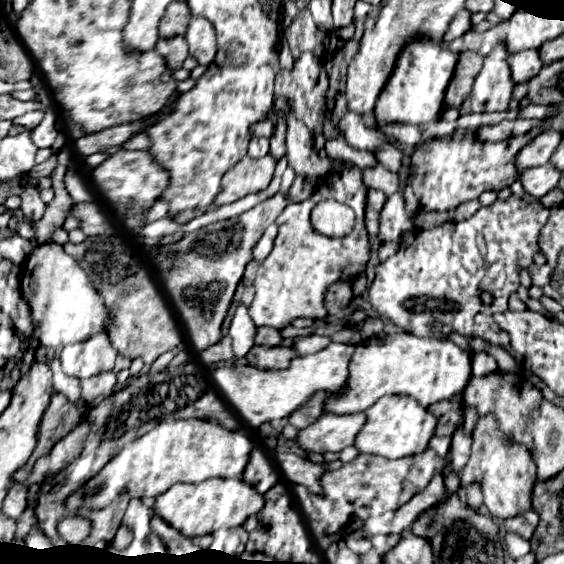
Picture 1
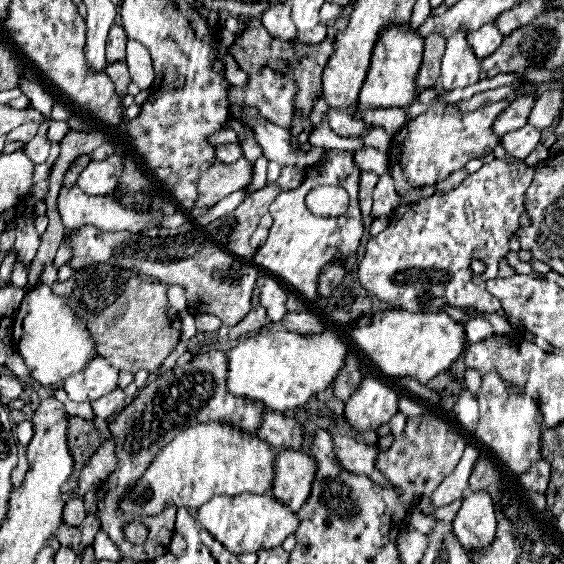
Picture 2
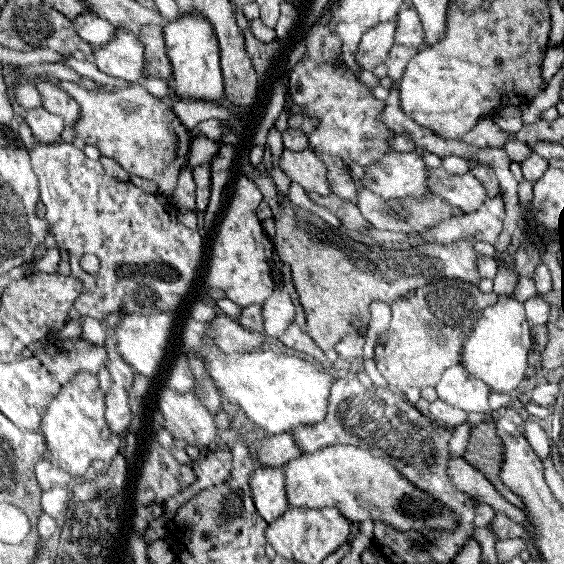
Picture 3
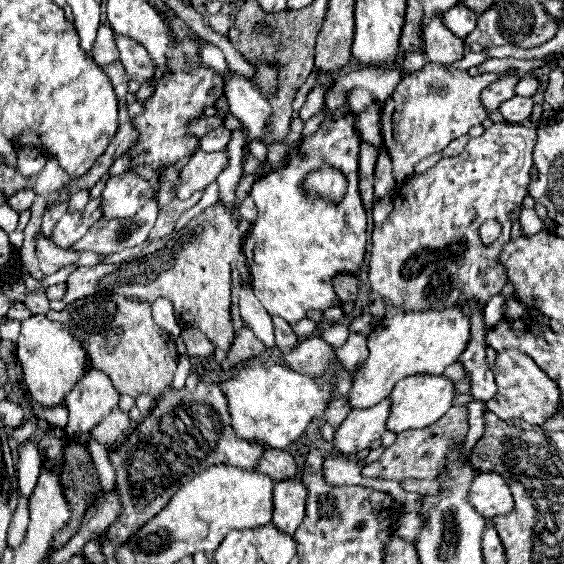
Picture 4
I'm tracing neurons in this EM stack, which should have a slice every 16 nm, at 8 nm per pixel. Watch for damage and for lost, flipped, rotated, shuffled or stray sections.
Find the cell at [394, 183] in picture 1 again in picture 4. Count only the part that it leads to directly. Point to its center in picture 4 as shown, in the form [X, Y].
[369, 123]

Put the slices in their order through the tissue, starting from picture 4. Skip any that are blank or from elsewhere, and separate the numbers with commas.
4, 3, 2, 1

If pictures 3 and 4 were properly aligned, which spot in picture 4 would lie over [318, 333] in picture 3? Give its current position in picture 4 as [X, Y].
[225, 333]

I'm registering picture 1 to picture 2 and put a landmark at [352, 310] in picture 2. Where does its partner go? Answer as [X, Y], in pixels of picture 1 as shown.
[363, 331]

